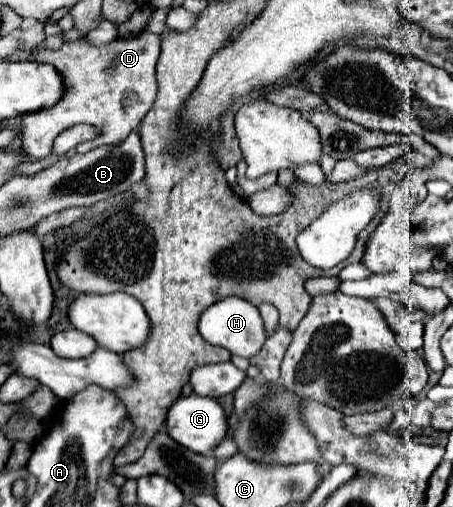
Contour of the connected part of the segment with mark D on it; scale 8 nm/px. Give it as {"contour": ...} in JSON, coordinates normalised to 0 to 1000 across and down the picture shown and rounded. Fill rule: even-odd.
{"contour":[[[311,63],[302,71],[254,75],[241,87],[205,91],[192,75],[143,83],[130,99],[99,91],[68,103],[73,118],[117,126],[139,154],[148,154],[148,185],[113,217],[86,217],[86,225],[55,225],[46,237],[46,292],[77,316],[95,316],[113,304],[117,276],[166,245],[196,245],[214,252],[214,268],[170,288],[170,300],[196,300],[214,288],[263,284],[298,256],[320,225],[333,217],[347,185],[342,126],[355,103],[351,67]]]}

